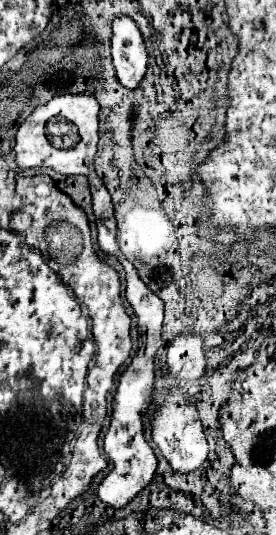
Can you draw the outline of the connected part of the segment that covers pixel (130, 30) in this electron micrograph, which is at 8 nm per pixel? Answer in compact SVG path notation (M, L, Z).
M120 16L114 20L112 36L112 58L122 86L134 90L146 74L146 46L142 34L132 18Z

